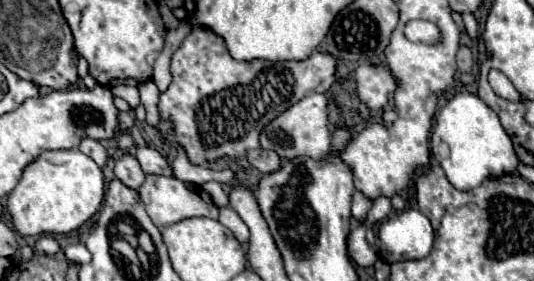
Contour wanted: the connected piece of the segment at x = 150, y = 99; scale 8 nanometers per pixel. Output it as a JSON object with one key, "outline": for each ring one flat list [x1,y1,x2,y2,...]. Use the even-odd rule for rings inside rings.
{"outline":[[154,80,142,82,142,84,138,86,138,90,140,90,140,98,142,98,142,104,146,106,146,114,148,114,148,116,146,116,146,120,148,120,148,124,156,126,156,124,160,122,160,116,158,116,158,108,156,108,160,90,158,90,158,86,154,84]]}

